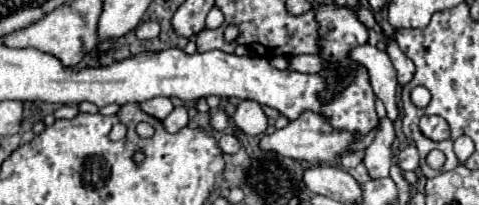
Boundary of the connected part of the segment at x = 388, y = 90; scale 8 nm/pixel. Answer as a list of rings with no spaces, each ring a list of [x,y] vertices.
[[[369,43],[351,49],[349,59],[353,63],[361,63],[367,67],[369,77],[371,77],[371,85],[377,87],[377,97],[385,103],[387,109],[387,117],[391,121],[395,121],[399,117],[399,107],[395,101],[395,87],[397,87],[397,73],[395,67],[387,55],[387,51],[381,51]]]

